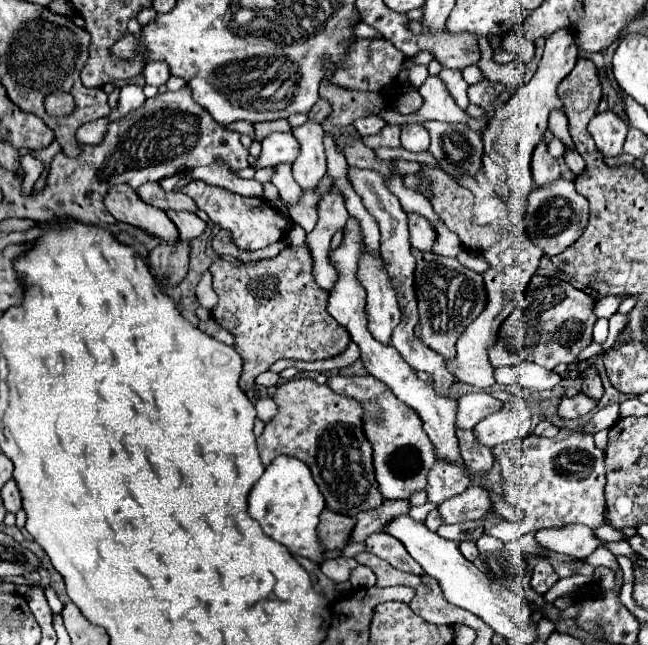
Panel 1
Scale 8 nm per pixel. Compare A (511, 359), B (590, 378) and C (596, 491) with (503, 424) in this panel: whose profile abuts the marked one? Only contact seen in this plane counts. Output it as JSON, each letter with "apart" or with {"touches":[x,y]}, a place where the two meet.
{"A":"apart","B":"apart","C":{"touches":[511,440]}}

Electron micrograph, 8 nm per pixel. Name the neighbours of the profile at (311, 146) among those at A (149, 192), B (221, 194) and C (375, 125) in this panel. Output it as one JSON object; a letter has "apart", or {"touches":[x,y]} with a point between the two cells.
{"A":"apart","B":"apart","C":"apart"}

